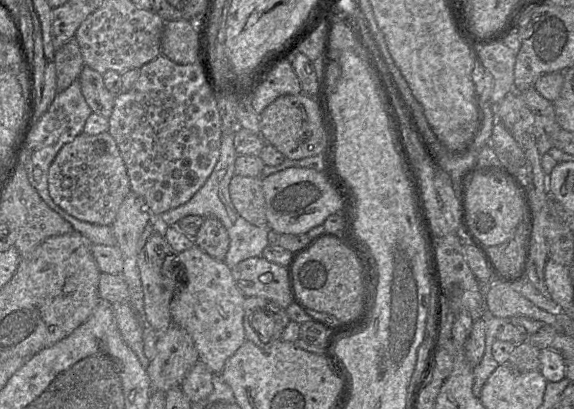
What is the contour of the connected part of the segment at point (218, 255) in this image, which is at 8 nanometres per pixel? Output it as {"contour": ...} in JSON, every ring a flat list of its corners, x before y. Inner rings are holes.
{"contour":[[214,217,204,222,193,238,194,244,217,261,224,261,229,248,229,236,223,224]]}

